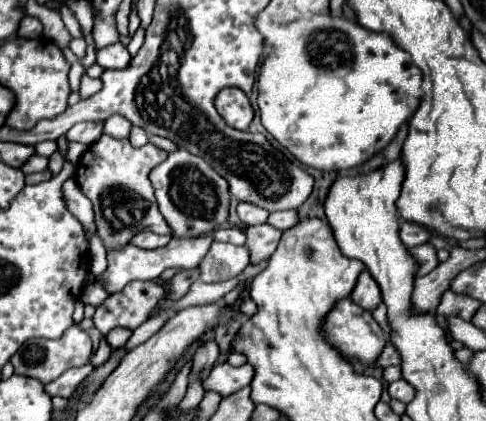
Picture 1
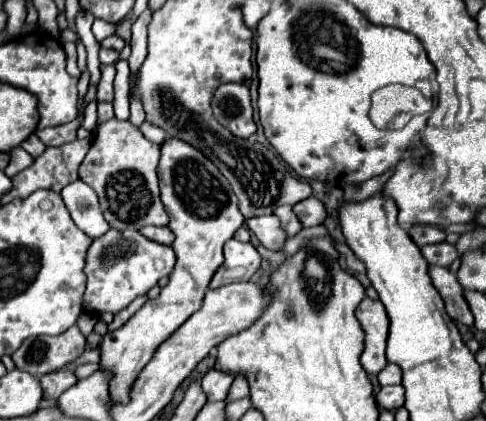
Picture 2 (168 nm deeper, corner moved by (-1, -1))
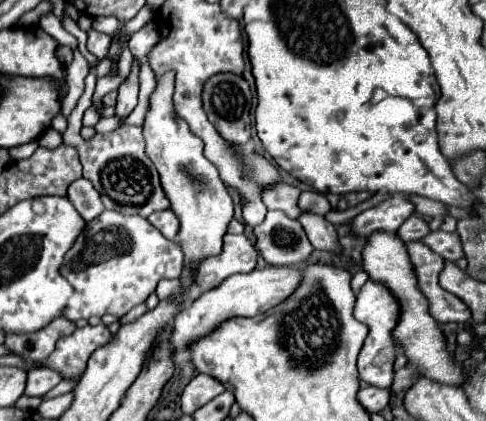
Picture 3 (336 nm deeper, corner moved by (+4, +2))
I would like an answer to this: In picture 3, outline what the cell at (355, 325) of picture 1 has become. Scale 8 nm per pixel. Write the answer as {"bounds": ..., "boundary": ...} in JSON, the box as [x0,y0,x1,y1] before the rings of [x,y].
{"bounds":[355,281,401,389],"boundary":[[[367,281],[361,291],[357,293],[357,303],[355,303],[355,317],[365,323],[369,327],[369,335],[365,339],[365,345],[359,353],[359,379],[373,385],[373,387],[379,387],[379,389],[387,389],[393,385],[393,363],[395,363],[395,357],[399,355],[399,345],[395,345],[395,337],[393,337],[393,329],[397,327],[399,323],[399,317],[401,317],[401,305],[397,301],[397,297],[383,285],[383,283],[377,283],[377,281]]]}

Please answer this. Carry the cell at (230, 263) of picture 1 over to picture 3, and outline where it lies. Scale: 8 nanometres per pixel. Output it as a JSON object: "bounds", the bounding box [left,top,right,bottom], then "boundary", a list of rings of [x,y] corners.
{"bounds":[195,235,257,291],"boundary":[[[225,235],[223,237],[223,251],[217,257],[203,259],[195,271],[195,285],[201,291],[209,291],[223,283],[227,277],[235,273],[249,273],[255,269],[257,251],[245,235]]]}

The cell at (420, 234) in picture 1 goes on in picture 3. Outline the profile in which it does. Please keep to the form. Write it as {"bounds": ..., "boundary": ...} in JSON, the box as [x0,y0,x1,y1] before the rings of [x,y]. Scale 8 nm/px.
{"bounds":[397,213,429,243],"boundary":[[[413,213],[413,215],[399,227],[397,237],[407,243],[407,241],[421,241],[427,233],[429,233],[427,221],[425,221],[423,217],[419,217],[419,215]]]}

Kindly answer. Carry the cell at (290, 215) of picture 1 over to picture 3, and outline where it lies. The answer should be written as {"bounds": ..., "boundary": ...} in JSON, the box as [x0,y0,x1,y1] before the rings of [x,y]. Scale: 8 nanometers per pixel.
{"bounds":[299,191,331,215],"boundary":[[[303,191],[299,197],[299,207],[301,207],[301,211],[313,211],[319,215],[325,215],[331,211],[327,197],[317,191]]]}

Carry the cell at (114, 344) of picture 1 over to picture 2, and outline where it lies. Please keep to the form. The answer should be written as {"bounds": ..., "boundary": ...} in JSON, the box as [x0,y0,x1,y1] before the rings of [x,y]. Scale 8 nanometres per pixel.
{"bounds":[68,349,100,367],"boundary":[[[86,349],[74,362],[68,364],[70,366],[78,367],[85,363],[98,363],[100,360],[100,350],[98,349]]]}

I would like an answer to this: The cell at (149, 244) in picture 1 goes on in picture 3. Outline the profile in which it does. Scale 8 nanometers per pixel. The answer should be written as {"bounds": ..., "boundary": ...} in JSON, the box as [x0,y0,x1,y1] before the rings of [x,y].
{"bounds":[147,209,179,239],"boundary":[[[163,209],[163,211],[157,211],[157,213],[151,213],[147,217],[167,239],[173,239],[179,231],[179,219],[177,215],[171,211],[171,209]]]}

